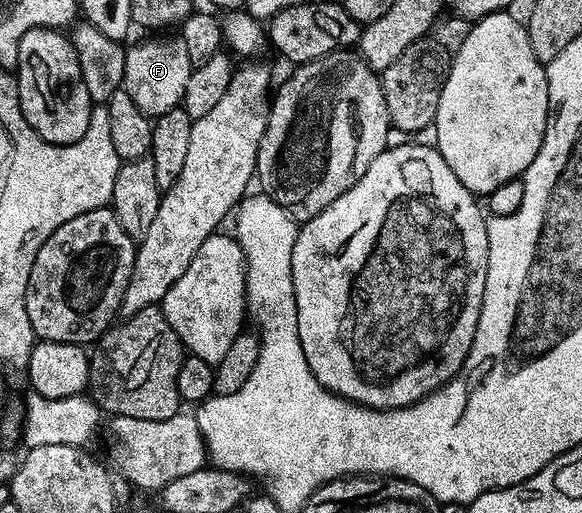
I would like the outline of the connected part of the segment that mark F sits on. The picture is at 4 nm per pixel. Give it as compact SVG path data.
M179 35L172 36L154 38L125 51L123 89L143 112L154 118L179 107L194 67L184 40Z

